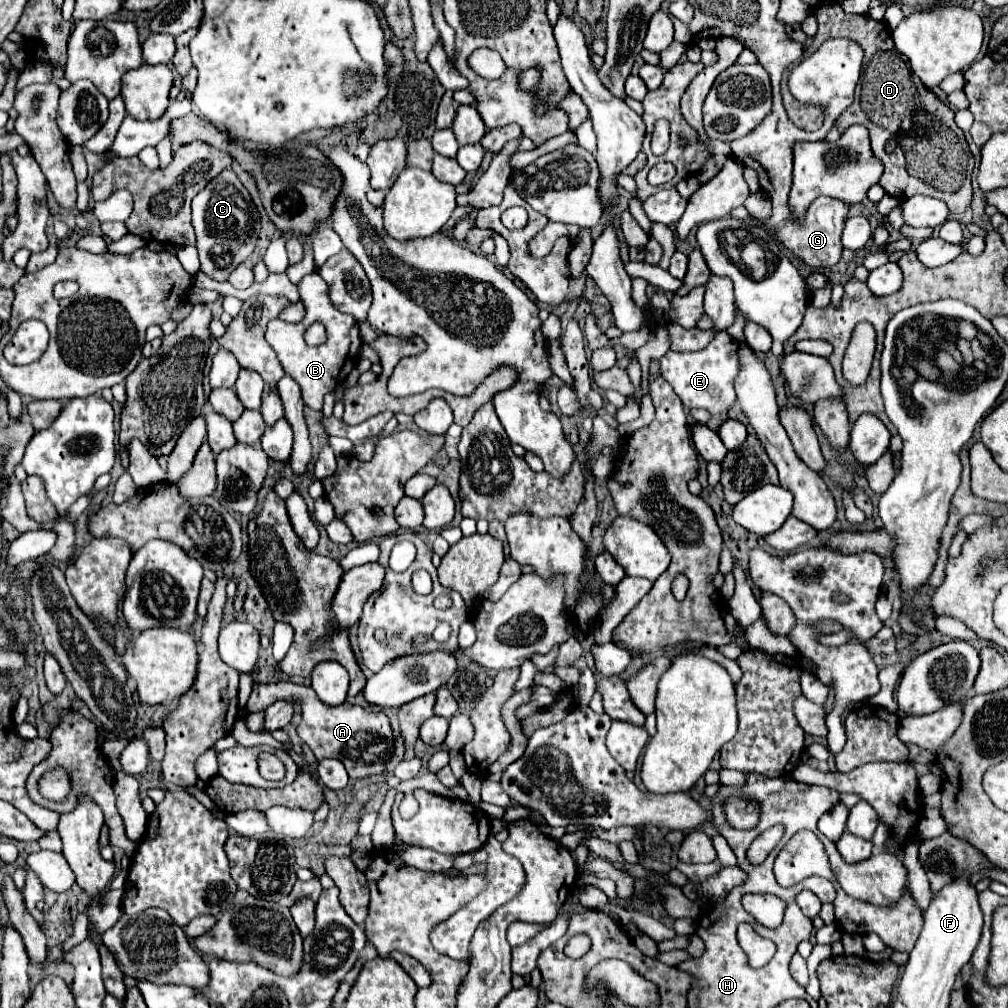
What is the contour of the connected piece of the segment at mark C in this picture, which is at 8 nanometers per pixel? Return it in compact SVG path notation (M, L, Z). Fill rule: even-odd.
M225 168L193 198L193 228L201 256L201 272L217 282L227 282L229 274L249 258L259 234L259 212L251 202L247 188L231 168Z

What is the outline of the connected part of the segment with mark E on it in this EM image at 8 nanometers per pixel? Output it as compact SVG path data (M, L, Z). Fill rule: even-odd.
M717 332L707 348L699 352L673 352L669 350L661 360L661 376L673 386L675 394L687 408L705 408L711 412L709 428L717 430L727 420L727 410L735 402L735 378L739 374L739 344L727 332Z

